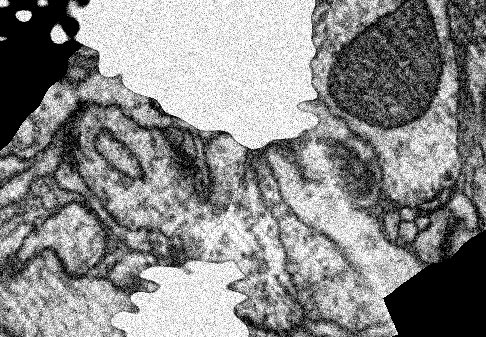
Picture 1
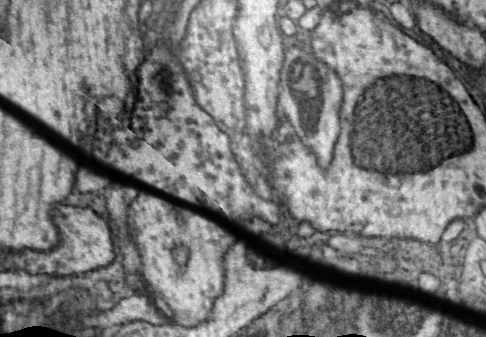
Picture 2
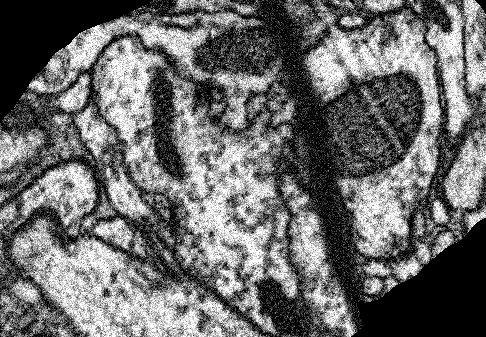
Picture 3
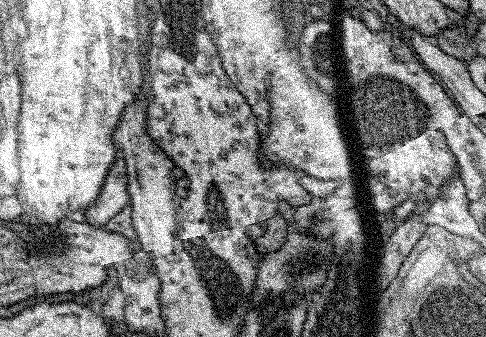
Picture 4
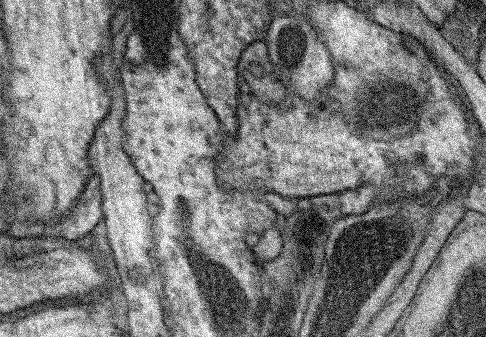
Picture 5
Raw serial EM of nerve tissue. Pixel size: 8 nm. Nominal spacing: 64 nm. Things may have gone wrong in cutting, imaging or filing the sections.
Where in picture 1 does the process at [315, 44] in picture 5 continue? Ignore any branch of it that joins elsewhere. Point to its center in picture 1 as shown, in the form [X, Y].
[347, 162]

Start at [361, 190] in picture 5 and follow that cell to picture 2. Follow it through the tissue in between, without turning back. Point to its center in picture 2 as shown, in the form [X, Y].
[346, 245]

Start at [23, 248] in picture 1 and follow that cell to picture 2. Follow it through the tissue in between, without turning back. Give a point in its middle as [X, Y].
[86, 241]

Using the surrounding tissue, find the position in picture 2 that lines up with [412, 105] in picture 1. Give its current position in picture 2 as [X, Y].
[395, 83]

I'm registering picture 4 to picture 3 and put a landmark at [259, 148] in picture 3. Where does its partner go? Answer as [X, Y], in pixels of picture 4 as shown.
[275, 169]

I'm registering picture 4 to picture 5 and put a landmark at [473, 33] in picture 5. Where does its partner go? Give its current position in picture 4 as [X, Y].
[463, 40]

